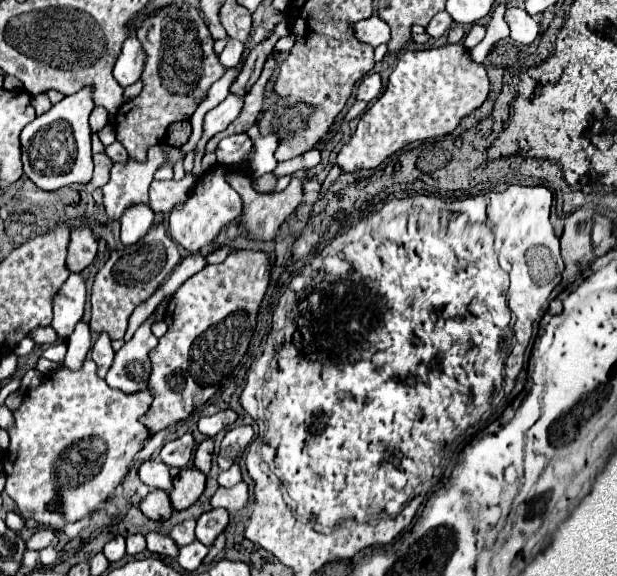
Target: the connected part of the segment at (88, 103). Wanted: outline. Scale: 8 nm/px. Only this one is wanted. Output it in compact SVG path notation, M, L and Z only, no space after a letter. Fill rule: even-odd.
M91 88L65 96L49 112L37 116L21 130L21 162L25 176L41 190L53 192L71 184L87 184L93 174L89 114L93 110Z

